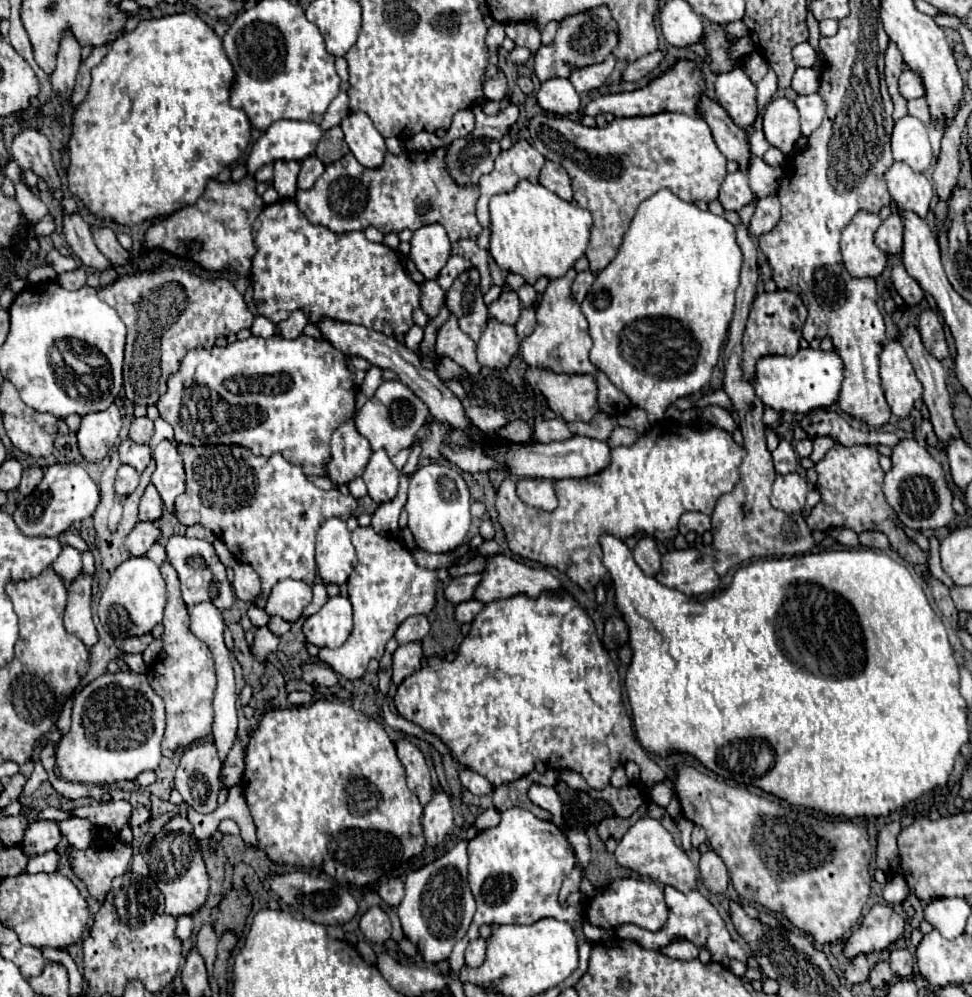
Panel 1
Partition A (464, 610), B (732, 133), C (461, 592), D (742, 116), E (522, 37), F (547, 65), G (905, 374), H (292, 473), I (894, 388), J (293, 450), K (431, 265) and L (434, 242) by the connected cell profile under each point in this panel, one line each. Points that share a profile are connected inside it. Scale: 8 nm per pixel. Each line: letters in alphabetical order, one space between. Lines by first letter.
A
B
C
D
E
F
G I
H
J
K L

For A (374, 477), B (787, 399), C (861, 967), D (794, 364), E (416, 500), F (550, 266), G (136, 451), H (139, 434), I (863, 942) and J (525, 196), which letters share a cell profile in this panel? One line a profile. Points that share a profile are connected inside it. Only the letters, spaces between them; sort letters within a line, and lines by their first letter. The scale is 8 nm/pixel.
A
B D
C
E
F J
G
H
I

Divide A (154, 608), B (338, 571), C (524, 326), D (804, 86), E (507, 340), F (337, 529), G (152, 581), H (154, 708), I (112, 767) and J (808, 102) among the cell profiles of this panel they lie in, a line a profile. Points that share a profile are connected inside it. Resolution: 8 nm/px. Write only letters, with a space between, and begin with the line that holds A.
A G
B F
C
D
E
H I
J

